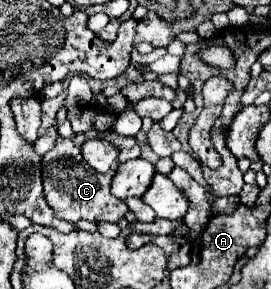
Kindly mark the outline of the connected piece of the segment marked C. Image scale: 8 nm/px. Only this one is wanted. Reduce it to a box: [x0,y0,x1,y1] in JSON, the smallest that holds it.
[42,133,128,223]

